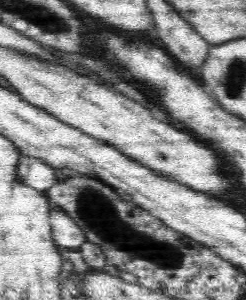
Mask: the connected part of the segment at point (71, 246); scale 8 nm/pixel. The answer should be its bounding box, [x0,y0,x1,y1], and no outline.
[49,209,87,250]

